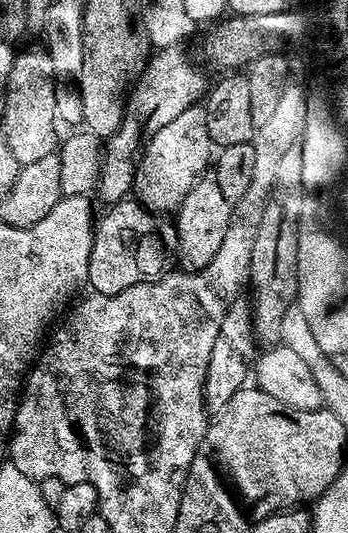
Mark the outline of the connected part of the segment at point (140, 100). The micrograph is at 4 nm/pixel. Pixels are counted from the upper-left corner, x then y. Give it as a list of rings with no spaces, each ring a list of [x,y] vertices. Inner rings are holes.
[[[182,45],[157,50],[131,88],[130,96],[126,99],[122,126],[108,138],[101,154],[101,173],[96,196],[106,201],[107,206],[123,200],[133,190],[134,176],[152,135],[172,123],[172,119],[176,119],[176,115],[182,114],[188,107],[199,104],[208,92],[208,80],[202,74],[203,66],[194,65],[193,59],[184,50]]]

